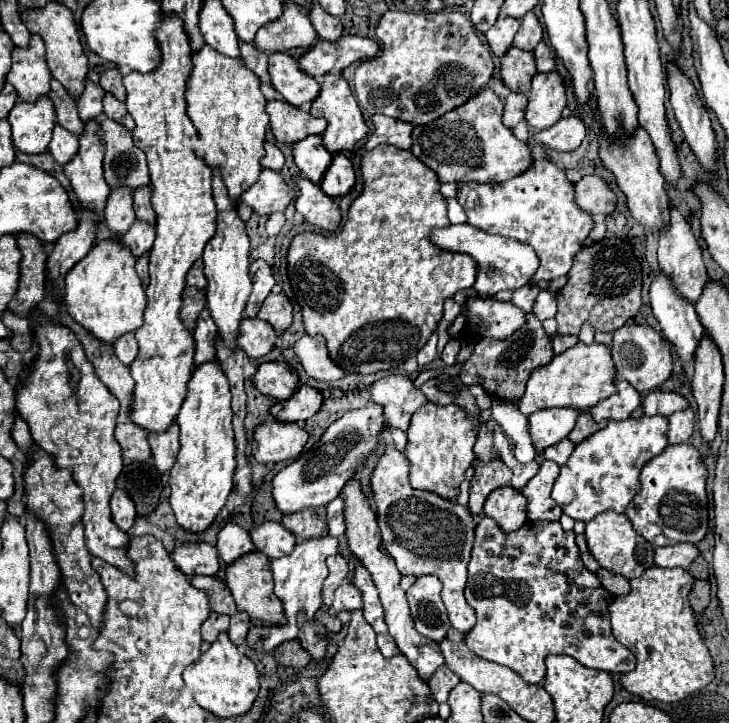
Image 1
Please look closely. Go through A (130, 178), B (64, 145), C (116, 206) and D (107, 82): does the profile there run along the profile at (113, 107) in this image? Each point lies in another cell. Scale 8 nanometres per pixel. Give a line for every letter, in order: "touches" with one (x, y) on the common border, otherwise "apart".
A: touches (117, 121)
B: apart
C: apart
D: touches (114, 96)

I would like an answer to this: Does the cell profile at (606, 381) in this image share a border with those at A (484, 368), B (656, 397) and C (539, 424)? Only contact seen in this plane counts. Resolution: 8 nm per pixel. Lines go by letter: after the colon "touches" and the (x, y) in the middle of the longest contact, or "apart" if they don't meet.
A: touches (530, 376)
B: apart
C: touches (553, 407)

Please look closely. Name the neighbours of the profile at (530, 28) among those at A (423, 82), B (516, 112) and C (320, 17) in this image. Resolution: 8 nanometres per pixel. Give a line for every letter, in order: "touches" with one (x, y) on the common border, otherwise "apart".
A: apart
B: apart
C: apart

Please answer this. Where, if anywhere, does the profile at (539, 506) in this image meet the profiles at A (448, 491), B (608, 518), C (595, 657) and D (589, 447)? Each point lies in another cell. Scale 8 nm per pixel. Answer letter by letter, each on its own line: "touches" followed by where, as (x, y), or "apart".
A: apart
B: apart
C: touches (543, 520)
D: touches (551, 492)

